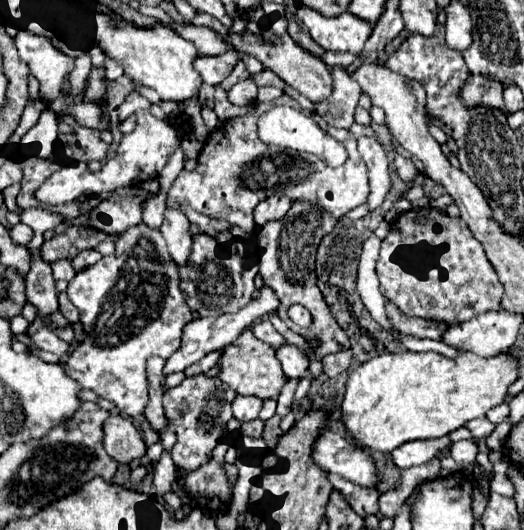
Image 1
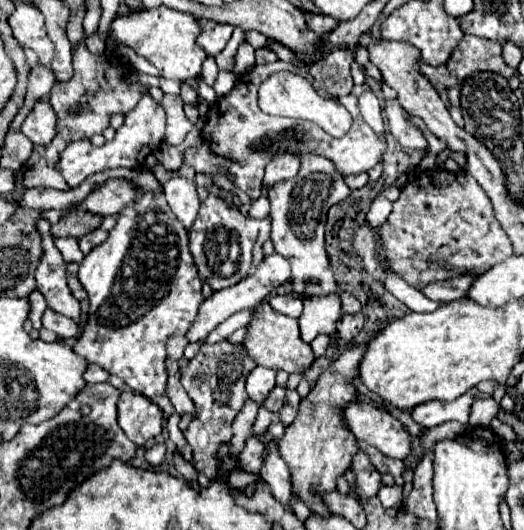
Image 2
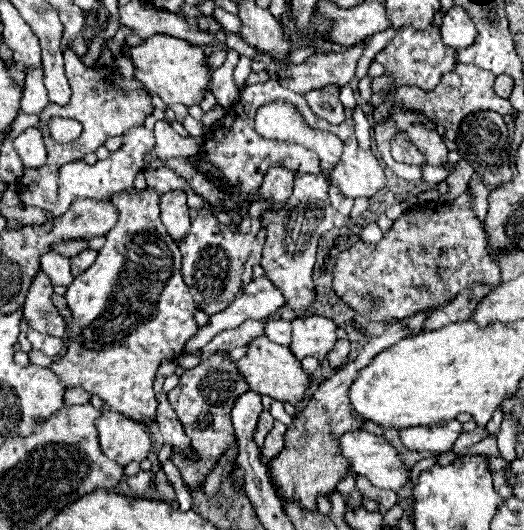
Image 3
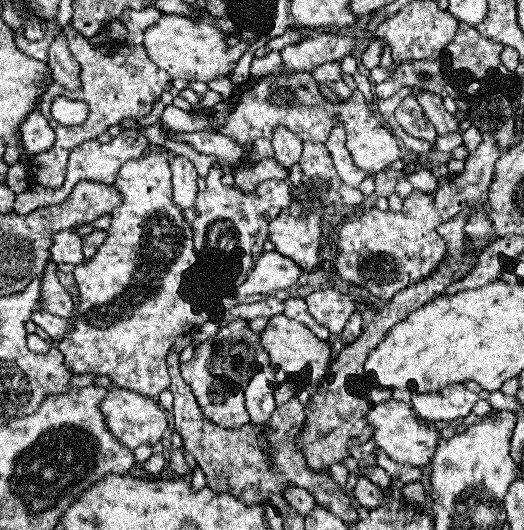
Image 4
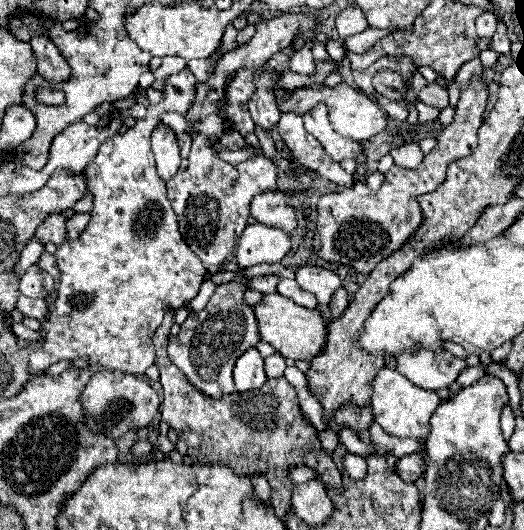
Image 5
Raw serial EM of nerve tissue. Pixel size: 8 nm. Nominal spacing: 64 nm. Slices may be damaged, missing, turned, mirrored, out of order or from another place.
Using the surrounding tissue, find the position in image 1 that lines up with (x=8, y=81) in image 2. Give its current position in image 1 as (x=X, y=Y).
(x=8, y=98)

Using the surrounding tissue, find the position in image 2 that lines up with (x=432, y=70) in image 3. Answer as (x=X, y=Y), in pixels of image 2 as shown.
(x=437, y=41)

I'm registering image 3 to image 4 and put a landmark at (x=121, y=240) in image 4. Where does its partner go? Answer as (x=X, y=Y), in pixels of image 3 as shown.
(x=111, y=261)

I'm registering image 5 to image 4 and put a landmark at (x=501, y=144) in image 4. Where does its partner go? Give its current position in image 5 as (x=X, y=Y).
(x=480, y=112)

